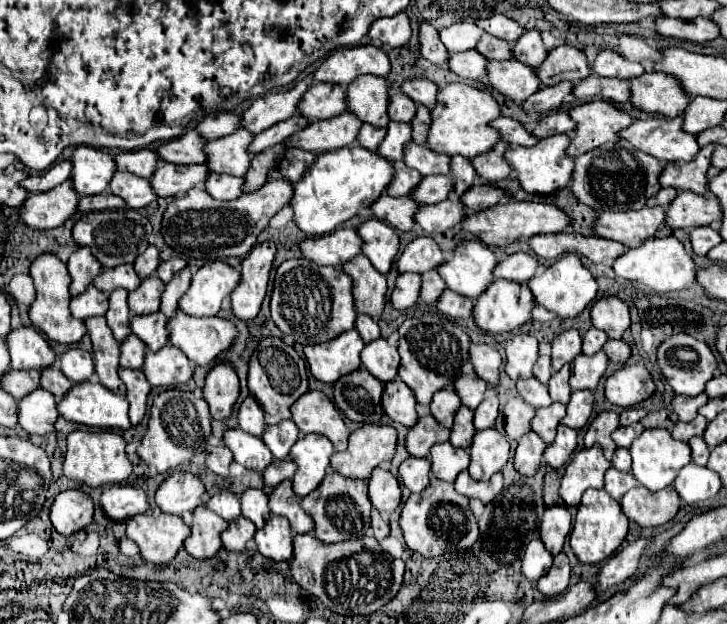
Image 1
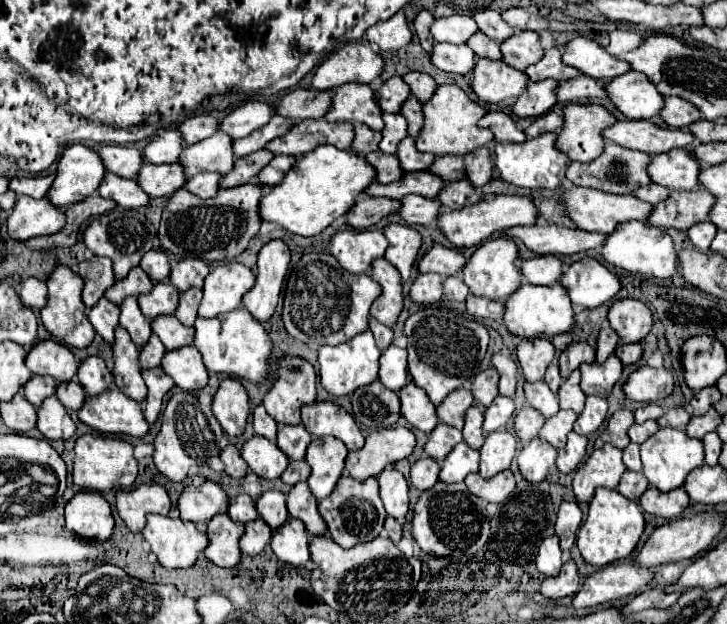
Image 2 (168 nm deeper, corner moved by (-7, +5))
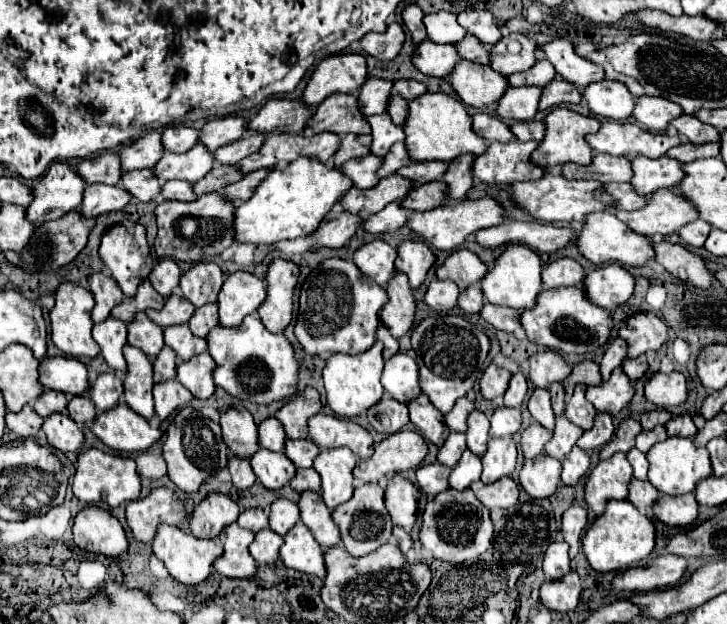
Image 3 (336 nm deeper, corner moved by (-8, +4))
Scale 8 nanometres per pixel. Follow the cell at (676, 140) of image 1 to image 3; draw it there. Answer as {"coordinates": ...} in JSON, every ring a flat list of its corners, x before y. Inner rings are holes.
{"coordinates":[[606,120,602,122,600,130,596,134,586,134,586,142,594,152,604,152,612,156,648,156,648,158,660,158,670,148,682,144,678,136,668,136,664,132,648,132,642,130,636,124,628,122,614,122]]}

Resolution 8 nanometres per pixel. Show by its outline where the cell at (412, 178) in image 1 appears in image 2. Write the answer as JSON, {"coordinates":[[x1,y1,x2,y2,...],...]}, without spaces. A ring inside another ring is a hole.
{"coordinates":[[373,151,365,157,377,169,377,181,383,183,383,185,399,181,405,175,397,155,387,155,387,153,381,153,381,151]]}

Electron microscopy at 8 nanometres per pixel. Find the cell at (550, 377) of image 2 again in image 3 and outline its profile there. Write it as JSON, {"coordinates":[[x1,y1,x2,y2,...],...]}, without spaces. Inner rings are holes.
{"coordinates":[[554,384,554,386,550,386,550,394,552,394,552,408,554,408,554,414,556,414,556,418,558,416,562,416,564,414,564,408,566,408,566,404,564,404,564,388,562,388,562,384]]}

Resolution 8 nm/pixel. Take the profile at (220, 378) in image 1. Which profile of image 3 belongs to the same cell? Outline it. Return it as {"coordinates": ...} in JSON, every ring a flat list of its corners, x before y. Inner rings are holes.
{"coordinates":[[230,408,222,414,220,426,230,452,238,458,250,460,258,450,258,426,254,424,252,414,246,408]]}

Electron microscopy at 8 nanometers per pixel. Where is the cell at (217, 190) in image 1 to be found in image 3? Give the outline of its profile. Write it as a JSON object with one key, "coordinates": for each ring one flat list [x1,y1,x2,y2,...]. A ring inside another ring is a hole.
{"coordinates":[[162,182,160,186,160,196,164,200,194,200,196,194,192,192,192,184,190,182]]}

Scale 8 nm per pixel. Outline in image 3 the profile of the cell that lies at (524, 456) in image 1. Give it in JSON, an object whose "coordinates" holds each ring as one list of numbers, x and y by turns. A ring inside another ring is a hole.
{"coordinates":[[540,454,534,460,526,460,520,470,520,484,530,498,548,498,560,484,562,464,548,454]]}

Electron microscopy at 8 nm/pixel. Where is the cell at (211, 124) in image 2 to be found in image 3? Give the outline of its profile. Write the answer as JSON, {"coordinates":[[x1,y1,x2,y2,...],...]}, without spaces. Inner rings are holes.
{"coordinates":[[170,126,162,130,162,146,168,152,182,154,198,142,198,130,188,126]]}

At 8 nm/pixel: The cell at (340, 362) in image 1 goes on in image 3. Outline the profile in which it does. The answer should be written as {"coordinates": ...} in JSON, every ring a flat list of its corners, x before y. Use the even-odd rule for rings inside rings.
{"coordinates":[[376,342,368,352,346,356,346,354,332,354,332,358,326,362,324,368,324,386,326,386,326,398,332,412,344,420,356,418,374,404,378,404,384,396,384,388,380,384,380,374,384,368,382,358,382,342]]}

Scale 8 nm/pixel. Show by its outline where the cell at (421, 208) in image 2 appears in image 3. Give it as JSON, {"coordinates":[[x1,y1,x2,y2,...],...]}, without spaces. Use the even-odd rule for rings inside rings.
{"coordinates":[[394,202,390,206,386,206,384,210,362,220,362,228,368,234,382,234,388,230,398,230,406,224,408,214,410,214,408,210,402,210,402,206,398,206,398,202]]}

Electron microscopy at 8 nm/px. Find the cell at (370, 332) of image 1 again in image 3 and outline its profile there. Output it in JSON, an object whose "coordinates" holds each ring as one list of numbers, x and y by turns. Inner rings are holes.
{"coordinates":[[386,326,378,328,378,340,384,344,384,360,390,360,394,354,398,354,398,340,386,330]]}

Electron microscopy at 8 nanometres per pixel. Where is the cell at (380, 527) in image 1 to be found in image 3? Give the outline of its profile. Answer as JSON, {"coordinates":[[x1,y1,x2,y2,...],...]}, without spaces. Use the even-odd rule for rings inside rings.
{"coordinates":[[394,526,394,538,398,540,398,544,400,544,400,550,406,554,410,548,412,548,412,538,410,538,410,534,406,532,406,530,402,530,400,526]]}

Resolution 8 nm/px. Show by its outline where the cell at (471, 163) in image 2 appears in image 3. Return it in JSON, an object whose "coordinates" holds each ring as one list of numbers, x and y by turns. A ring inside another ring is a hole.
{"coordinates":[[462,154,454,158,454,162,448,164,448,170,442,176,442,182,446,184,446,196,454,200,462,200,464,194,472,188,472,178,470,178,470,162,474,156]]}

